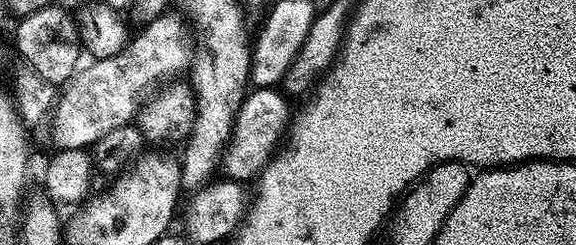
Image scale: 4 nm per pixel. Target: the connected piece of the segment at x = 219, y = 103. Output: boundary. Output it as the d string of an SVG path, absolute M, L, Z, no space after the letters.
M215 33L215 45L211 45L211 49L215 49L215 57L203 57L199 65L189 66L189 84L195 92L195 118L181 152L183 183L187 187L204 186L212 180L211 172L214 169L216 172L220 164L237 111L249 92L251 49L243 49L243 37L235 37L235 33Z

